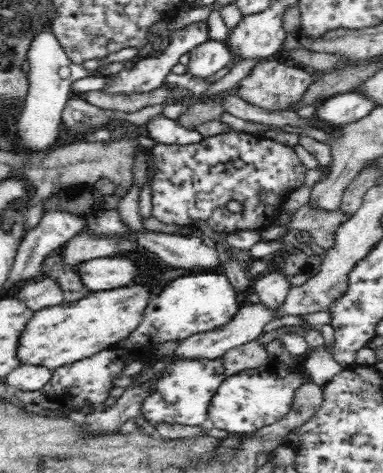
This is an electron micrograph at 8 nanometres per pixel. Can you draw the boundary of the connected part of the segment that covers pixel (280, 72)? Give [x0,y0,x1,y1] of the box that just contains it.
[235,59,313,111]

